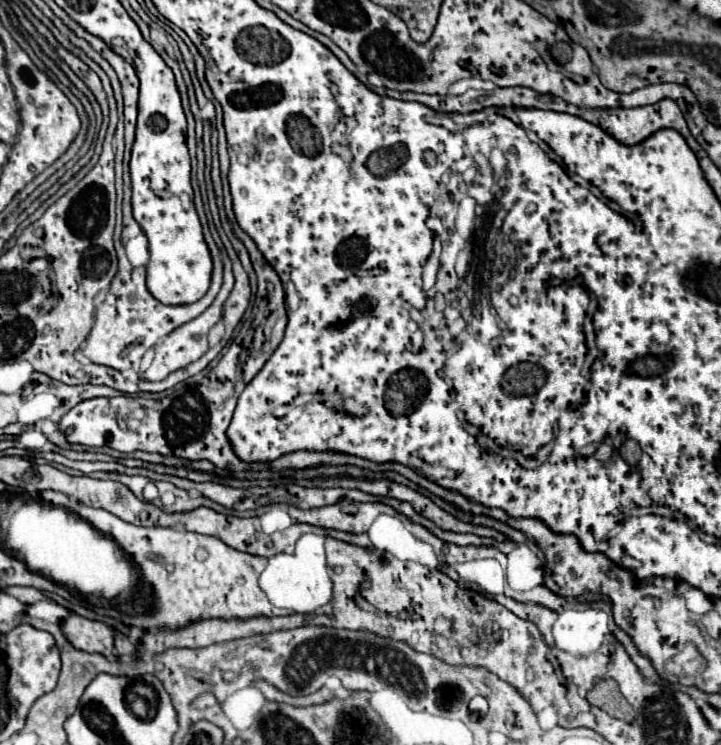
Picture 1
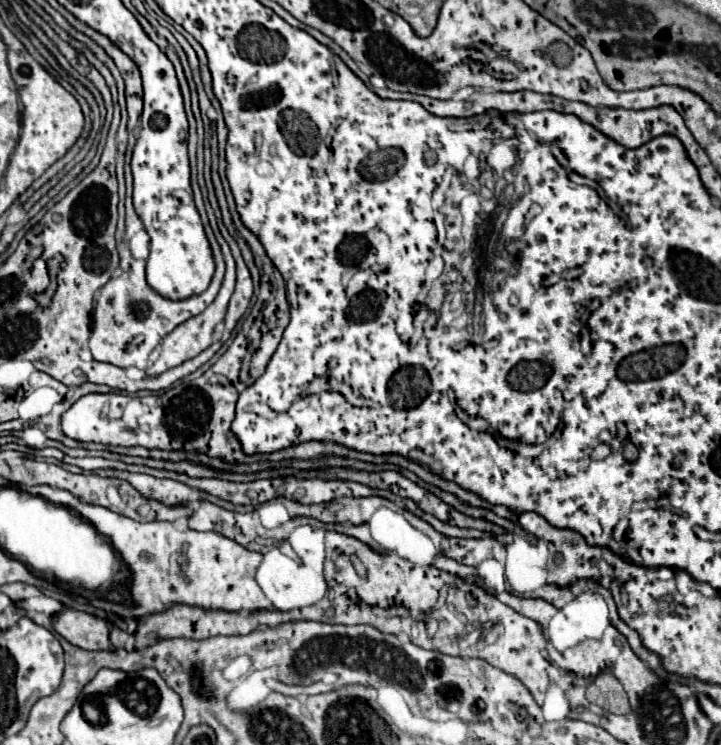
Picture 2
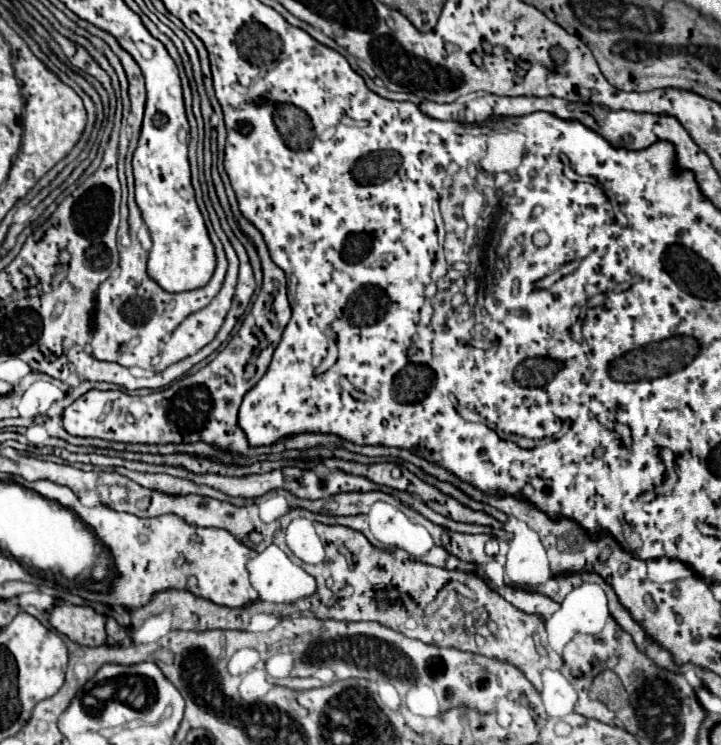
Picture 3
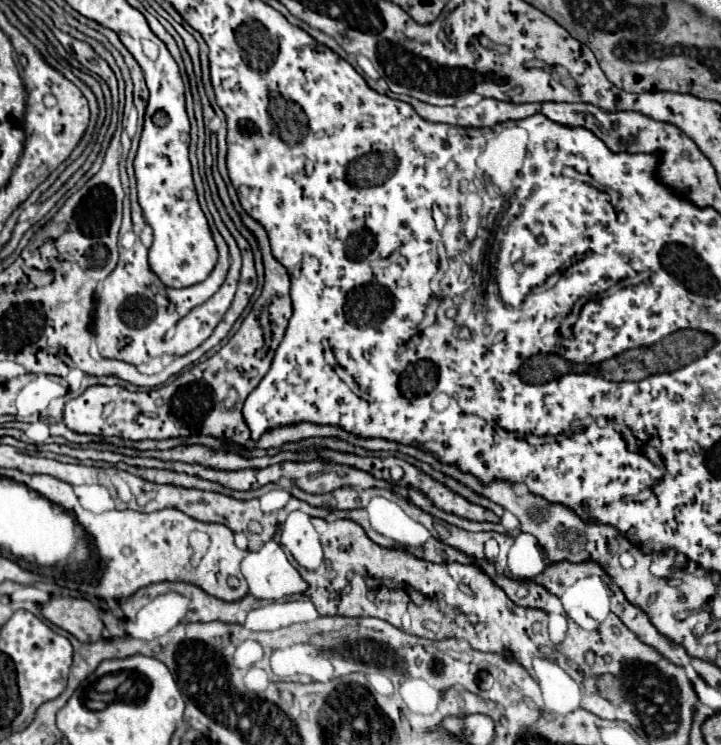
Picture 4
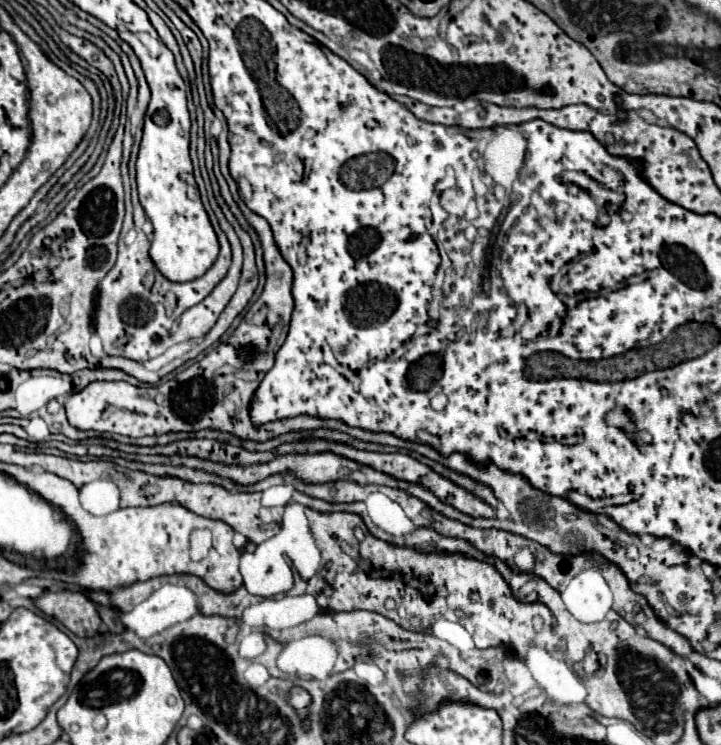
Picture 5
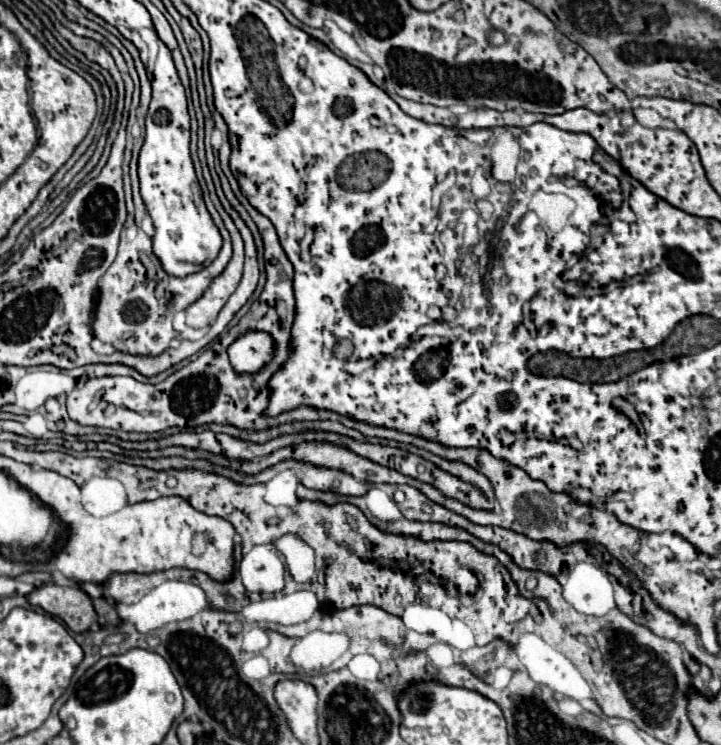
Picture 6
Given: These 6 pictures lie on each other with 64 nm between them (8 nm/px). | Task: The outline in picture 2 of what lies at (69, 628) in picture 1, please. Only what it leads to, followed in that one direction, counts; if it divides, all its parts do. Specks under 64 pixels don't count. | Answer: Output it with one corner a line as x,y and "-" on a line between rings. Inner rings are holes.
64,608
52,616
54,630
64,636
70,644
84,650
110,650
108,624
88,612

